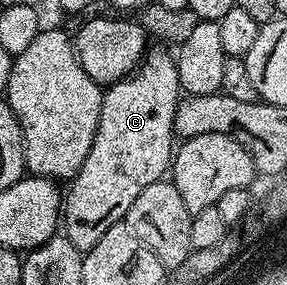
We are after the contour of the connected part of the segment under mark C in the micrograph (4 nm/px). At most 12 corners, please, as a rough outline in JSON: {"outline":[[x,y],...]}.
{"outline":[[147,48],[102,94],[60,214],[79,251],[176,149],[178,63]]}

